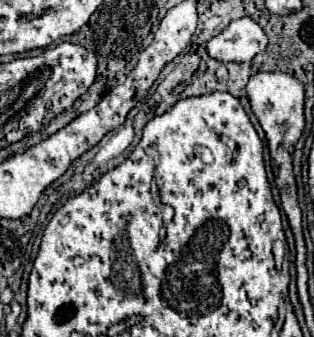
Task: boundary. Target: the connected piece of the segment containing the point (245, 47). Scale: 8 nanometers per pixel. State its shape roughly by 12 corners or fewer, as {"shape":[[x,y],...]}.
{"shape":[[251,17],[231,21],[207,43],[221,63],[251,61],[267,35]]}

